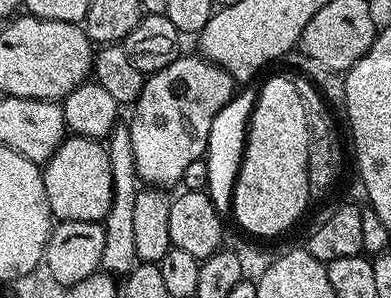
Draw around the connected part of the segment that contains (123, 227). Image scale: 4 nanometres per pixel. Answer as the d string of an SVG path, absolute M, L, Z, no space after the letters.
M117 124L116 128L106 138L106 148L110 155L110 175L112 176L112 202L110 211L103 219L106 231L106 248L102 250L103 272L111 275L127 275L138 263L134 251L134 195L142 188L140 176L136 173L134 163L134 143L132 142L132 130L127 124Z

